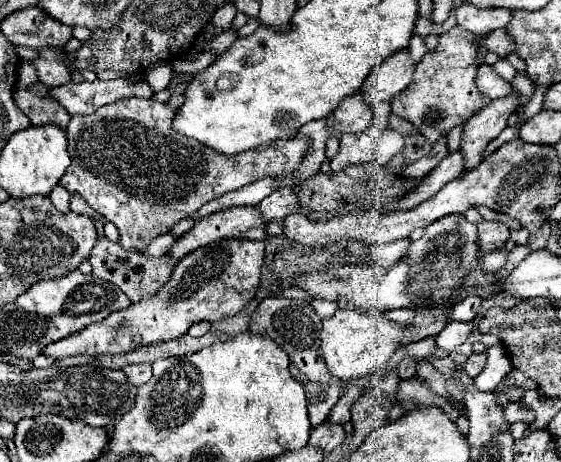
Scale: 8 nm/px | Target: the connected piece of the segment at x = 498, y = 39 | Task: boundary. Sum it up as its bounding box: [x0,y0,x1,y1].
[477,31,515,59]

